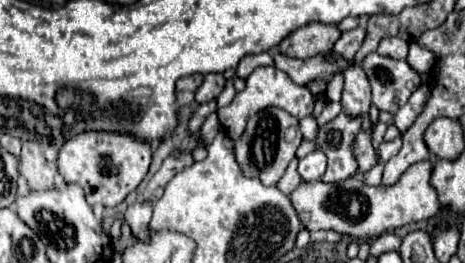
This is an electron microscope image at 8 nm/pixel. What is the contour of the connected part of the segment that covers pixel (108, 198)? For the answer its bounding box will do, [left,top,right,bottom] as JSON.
[58,132,152,206]

